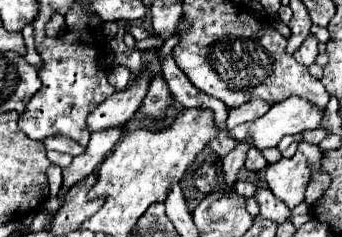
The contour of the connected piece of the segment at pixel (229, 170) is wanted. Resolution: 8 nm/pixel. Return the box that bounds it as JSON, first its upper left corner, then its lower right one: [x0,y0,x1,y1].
[222,141,252,187]

